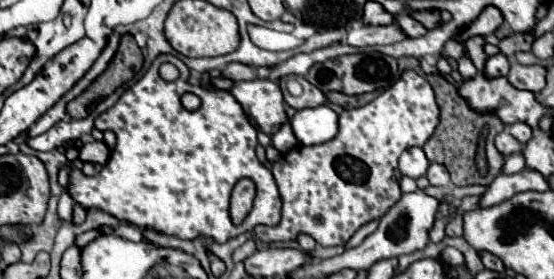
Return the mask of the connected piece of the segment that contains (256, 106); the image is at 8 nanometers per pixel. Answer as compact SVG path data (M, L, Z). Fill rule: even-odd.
M259 78L249 82L233 82L229 92L261 132L271 136L281 128L281 124L287 122L285 100L281 98L281 88L277 82Z

